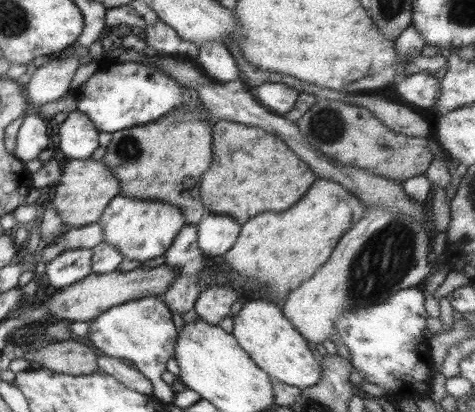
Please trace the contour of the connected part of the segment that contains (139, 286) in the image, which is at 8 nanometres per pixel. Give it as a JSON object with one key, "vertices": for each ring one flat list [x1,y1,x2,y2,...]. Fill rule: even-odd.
{"vertices":[[163,264,153,268,135,268,128,272,120,272,118,270,111,273,91,273,87,275,83,281,71,285,71,287,63,287,49,296,46,300,41,301,39,307,47,308,53,316,59,319,67,319,72,322,84,321,91,322,95,317,99,317,101,313,119,305,133,301,133,299,143,299,143,297,157,297,167,293,167,289,173,285,173,281,179,277,179,270,167,264]]}

